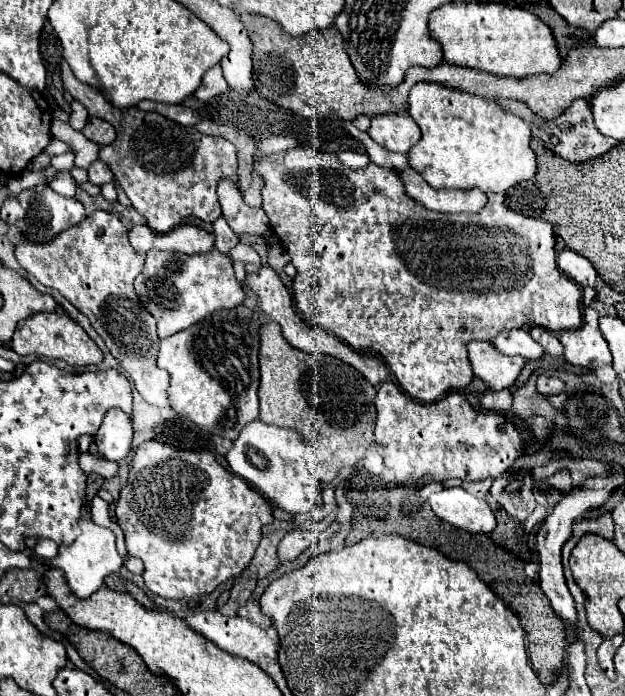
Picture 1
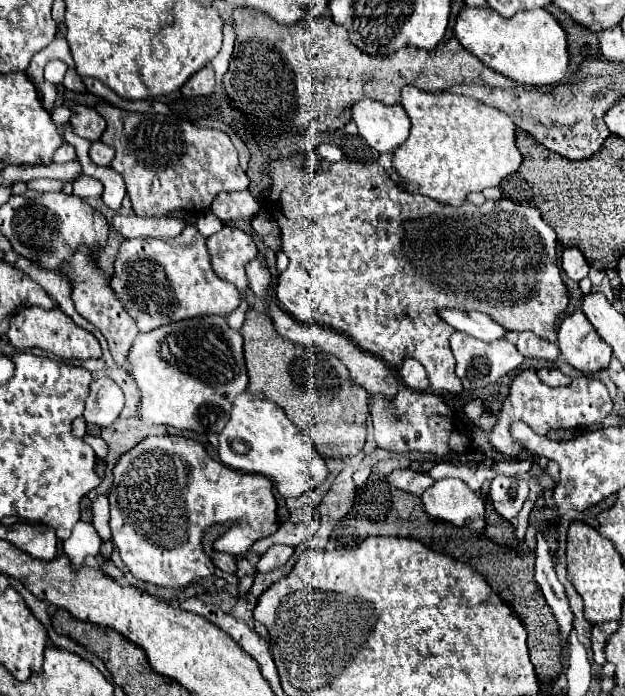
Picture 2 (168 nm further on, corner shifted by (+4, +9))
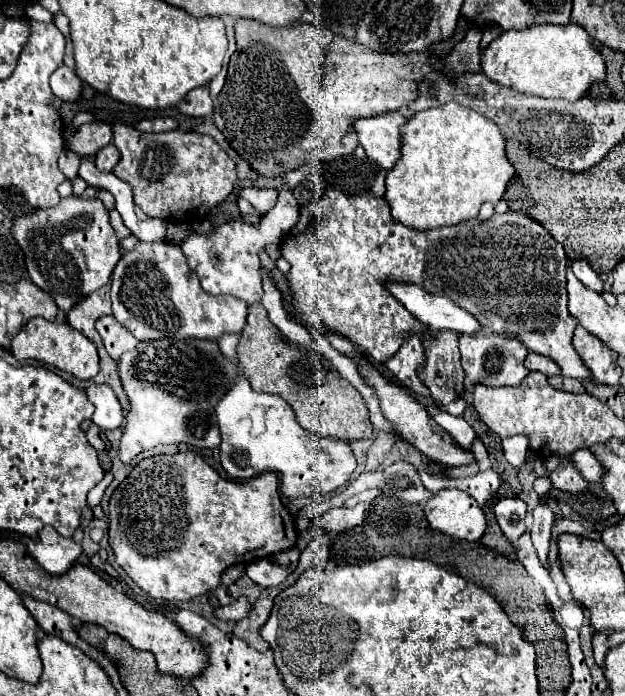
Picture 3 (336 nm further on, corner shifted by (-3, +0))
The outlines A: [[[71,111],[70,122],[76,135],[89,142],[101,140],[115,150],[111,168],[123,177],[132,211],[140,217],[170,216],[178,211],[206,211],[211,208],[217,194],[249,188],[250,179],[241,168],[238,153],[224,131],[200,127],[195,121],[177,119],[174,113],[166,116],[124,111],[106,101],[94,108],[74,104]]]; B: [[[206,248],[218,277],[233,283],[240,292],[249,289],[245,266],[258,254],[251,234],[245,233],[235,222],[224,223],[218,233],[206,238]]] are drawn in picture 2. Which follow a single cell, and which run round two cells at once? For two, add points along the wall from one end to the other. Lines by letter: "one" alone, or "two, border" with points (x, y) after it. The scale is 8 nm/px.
A: two, border (94, 107), (105, 120), (104, 131), (100, 135), (100, 139)
B: one

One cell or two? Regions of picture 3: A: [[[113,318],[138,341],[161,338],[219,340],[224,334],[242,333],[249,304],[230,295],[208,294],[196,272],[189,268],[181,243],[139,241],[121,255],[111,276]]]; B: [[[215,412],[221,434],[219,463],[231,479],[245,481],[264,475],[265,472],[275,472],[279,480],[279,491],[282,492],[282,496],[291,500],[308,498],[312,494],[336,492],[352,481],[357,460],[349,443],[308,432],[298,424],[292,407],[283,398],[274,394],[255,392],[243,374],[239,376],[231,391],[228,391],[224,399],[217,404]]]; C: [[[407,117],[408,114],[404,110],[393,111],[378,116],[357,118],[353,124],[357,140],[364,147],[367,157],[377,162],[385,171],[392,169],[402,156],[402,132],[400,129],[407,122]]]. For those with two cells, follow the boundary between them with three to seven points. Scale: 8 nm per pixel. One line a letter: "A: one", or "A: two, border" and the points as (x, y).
A: one
B: one
C: one

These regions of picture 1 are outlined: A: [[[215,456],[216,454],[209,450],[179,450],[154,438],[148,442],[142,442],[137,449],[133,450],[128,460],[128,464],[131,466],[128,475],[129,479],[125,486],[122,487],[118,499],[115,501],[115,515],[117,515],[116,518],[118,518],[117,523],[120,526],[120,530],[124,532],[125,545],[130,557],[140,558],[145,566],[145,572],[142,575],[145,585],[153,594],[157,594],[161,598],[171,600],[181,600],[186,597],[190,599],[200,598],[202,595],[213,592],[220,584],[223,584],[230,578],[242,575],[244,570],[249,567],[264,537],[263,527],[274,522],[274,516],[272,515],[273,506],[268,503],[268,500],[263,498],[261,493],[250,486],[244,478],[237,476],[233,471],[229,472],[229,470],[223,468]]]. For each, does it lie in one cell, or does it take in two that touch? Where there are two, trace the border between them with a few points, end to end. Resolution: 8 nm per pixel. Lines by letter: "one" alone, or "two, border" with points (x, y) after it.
A: one

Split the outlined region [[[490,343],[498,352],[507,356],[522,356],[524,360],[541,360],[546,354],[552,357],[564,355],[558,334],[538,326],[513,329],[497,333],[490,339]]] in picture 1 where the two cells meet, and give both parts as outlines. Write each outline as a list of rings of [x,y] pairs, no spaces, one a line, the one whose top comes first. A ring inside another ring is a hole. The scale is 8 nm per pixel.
[[[534,325],[529,326],[528,329],[533,340],[541,344],[546,354],[552,357],[561,357],[564,355],[564,348],[562,348],[561,341],[558,339],[558,334]]]
[[[513,329],[497,333],[490,343],[507,356],[522,356],[524,360],[541,360],[546,355],[541,344],[533,340],[529,329]]]

